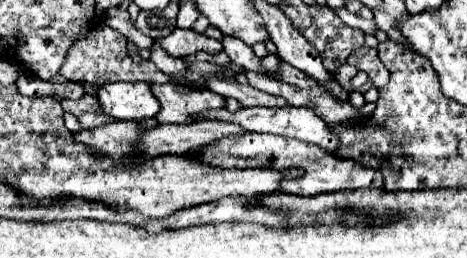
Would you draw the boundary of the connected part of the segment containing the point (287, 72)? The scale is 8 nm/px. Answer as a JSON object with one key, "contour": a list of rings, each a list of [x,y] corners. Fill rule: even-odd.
{"contour":[[[284,63],[282,67],[278,67],[272,75],[274,75],[276,79],[280,79],[280,81],[284,81],[284,83],[290,83],[290,85],[296,85],[296,87],[300,87],[300,89],[306,89],[306,87],[316,85],[314,81],[306,79],[304,73],[296,71],[296,69],[294,69],[292,65],[288,65],[288,63]]]}

